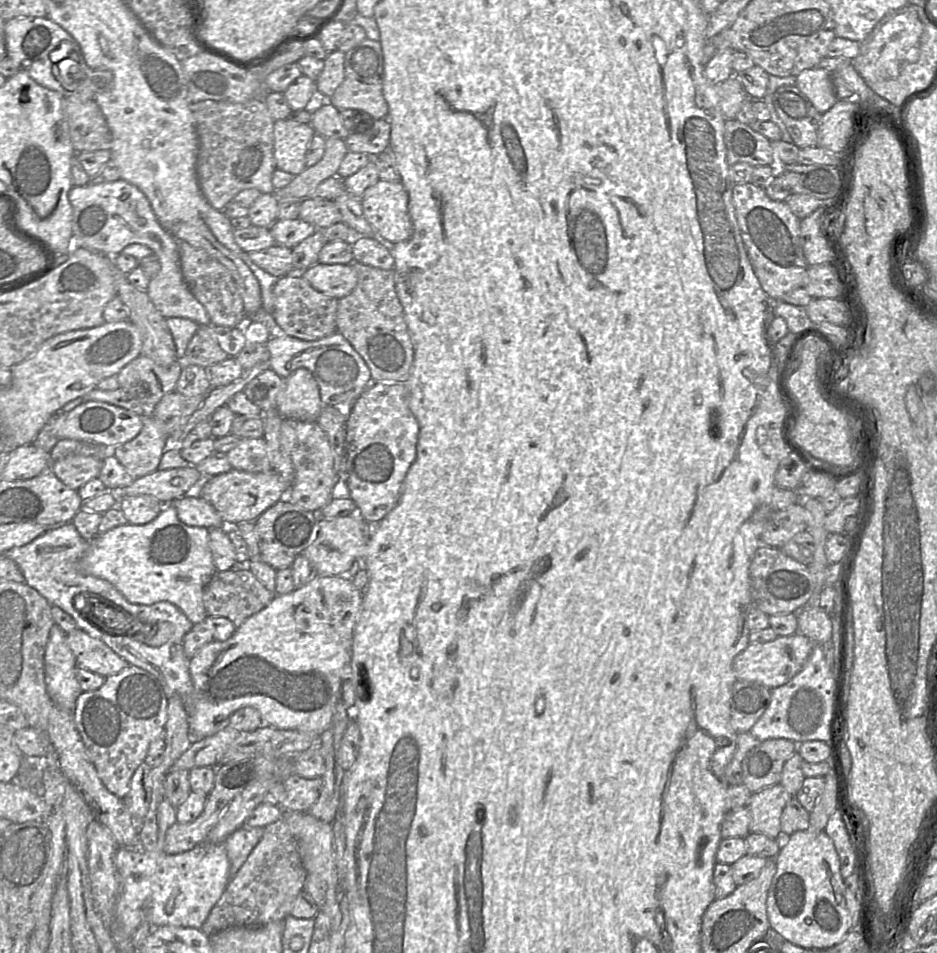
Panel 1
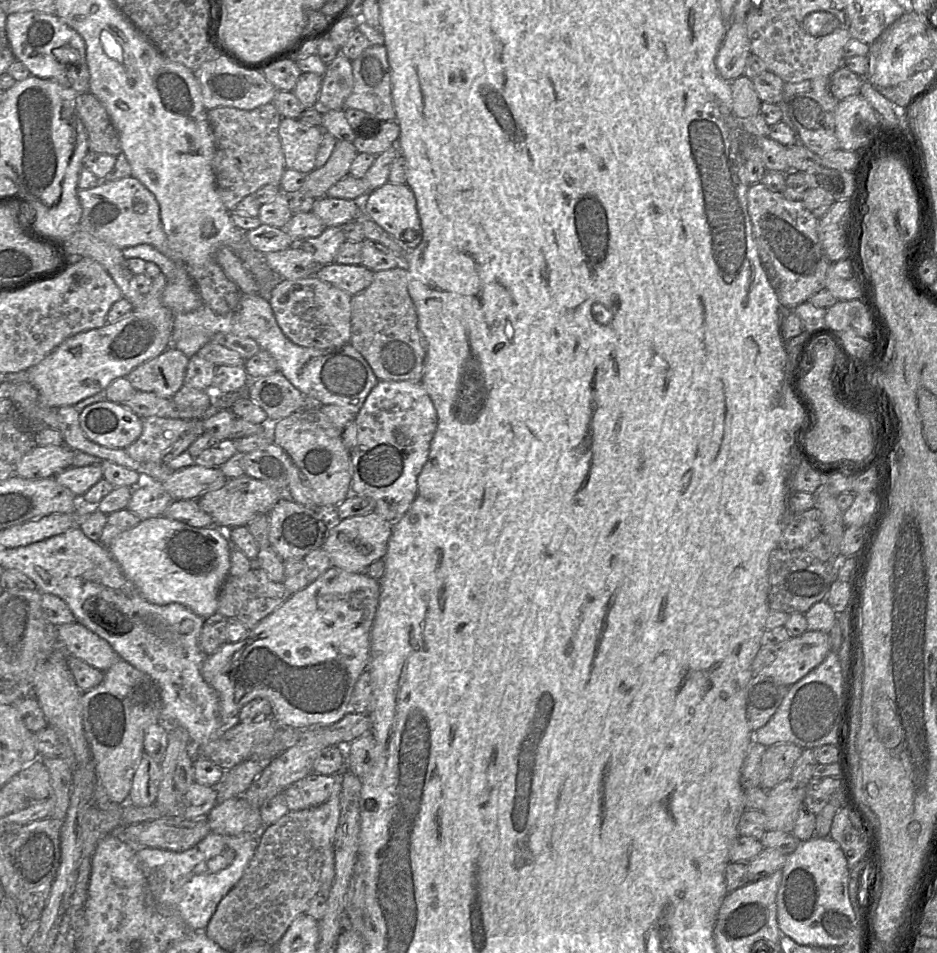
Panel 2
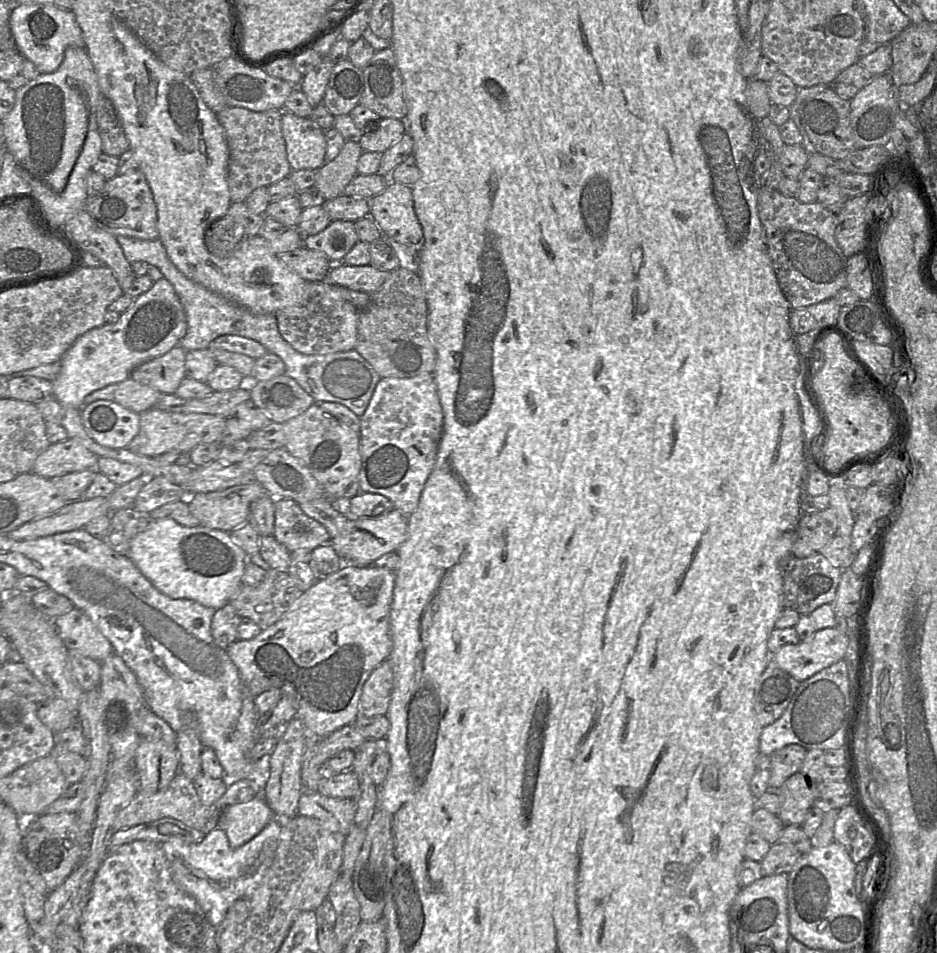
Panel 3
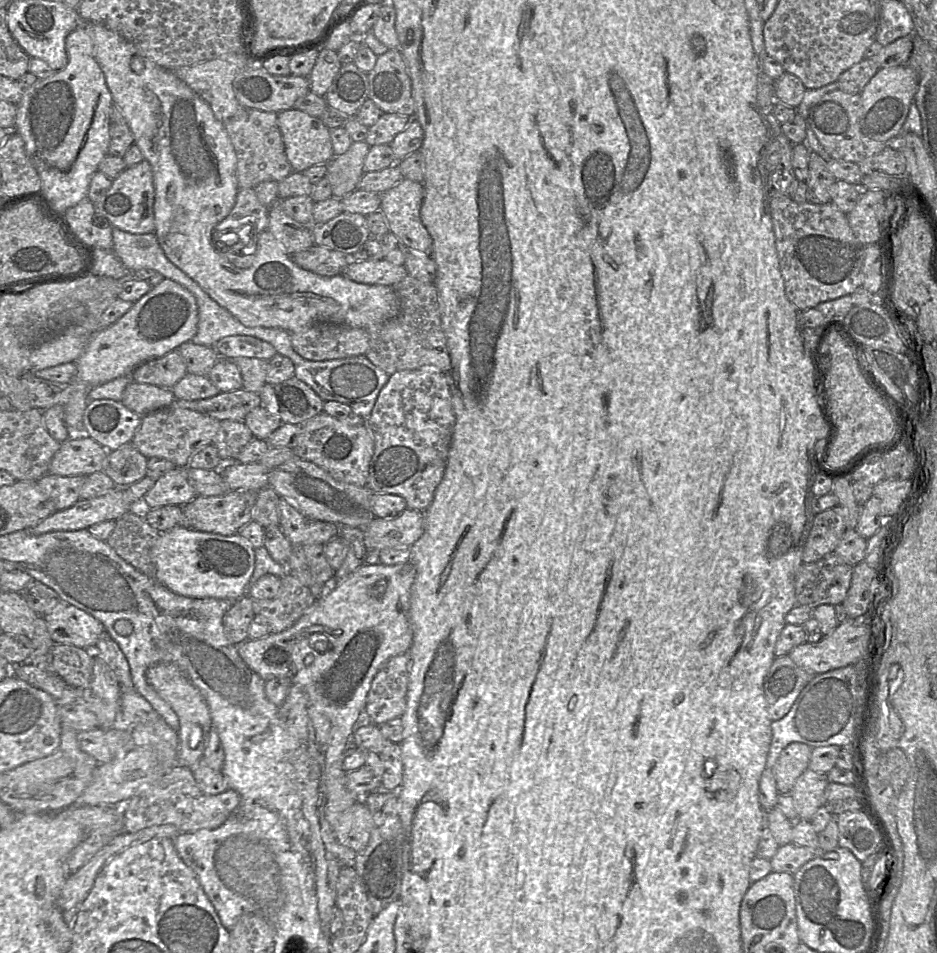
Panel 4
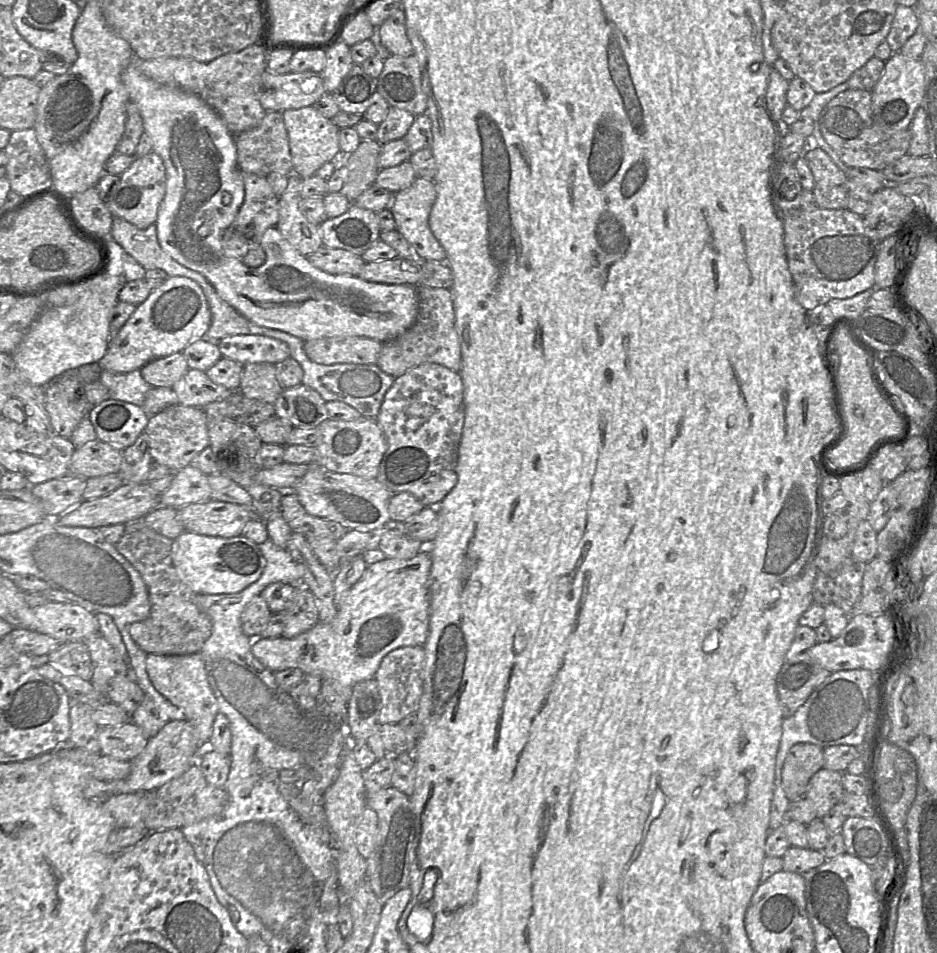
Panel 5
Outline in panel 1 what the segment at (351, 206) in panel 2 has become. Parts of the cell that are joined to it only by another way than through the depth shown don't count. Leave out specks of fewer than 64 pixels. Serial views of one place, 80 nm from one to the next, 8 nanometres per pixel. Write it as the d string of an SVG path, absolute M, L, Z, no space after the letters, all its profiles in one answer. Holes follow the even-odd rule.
M308 198L300 202L299 219L324 229L342 222L342 215L333 200Z

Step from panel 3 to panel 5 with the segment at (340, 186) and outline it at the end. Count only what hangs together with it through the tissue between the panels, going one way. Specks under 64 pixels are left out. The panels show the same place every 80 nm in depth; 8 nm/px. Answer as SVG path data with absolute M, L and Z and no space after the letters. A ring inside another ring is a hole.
M376 140L361 141L354 152L335 160L341 161L341 165L348 169L348 177L339 192L351 202L374 185L380 171L378 166L380 151L381 144Z

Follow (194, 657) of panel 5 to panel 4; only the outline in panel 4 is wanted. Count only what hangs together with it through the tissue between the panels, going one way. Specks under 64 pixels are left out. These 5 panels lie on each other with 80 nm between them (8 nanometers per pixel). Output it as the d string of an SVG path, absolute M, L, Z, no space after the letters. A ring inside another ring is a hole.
M159 663L152 665L146 671L148 683L171 706L179 718L176 730L178 737L177 761L194 769L202 760L204 749L212 729L212 719L208 705L189 678L174 664Z

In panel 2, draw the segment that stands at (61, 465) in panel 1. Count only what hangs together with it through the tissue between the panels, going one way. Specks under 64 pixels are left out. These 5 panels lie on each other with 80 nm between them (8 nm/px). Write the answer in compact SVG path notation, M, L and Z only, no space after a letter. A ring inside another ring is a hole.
M100 464L66 468L55 476L56 481L69 489L80 499L94 484L103 477Z

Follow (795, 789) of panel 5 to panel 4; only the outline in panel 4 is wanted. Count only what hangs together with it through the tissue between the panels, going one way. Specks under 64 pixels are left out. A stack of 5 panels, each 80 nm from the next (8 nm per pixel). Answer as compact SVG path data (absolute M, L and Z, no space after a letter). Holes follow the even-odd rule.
M793 742L780 753L773 767L780 794L790 795L797 779L809 768L812 749L807 744Z

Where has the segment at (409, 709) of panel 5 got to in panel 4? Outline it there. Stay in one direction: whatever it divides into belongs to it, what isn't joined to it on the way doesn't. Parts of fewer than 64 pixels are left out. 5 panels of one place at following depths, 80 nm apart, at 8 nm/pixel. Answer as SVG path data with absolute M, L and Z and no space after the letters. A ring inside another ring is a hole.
M402 653L389 659L375 675L366 698L365 712L373 723L399 718L407 705L409 658Z

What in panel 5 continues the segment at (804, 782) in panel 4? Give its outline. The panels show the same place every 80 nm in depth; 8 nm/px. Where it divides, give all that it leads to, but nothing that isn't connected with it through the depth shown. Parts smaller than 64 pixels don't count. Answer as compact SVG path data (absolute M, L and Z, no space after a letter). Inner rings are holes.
M820 769L811 778L804 799L812 807L817 819L822 819L842 799L843 772Z

